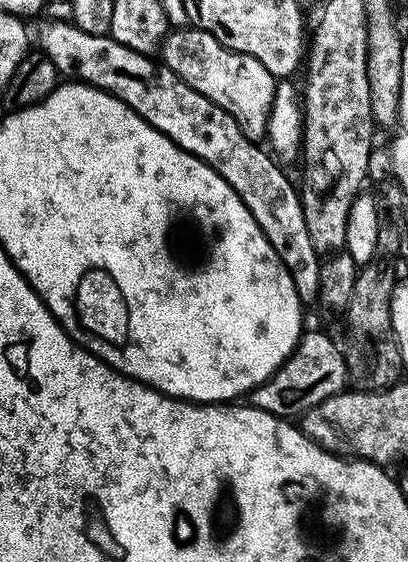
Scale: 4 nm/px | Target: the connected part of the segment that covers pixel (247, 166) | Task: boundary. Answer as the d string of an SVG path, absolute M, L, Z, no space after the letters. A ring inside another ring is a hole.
M47 20L39 28L38 47L53 62L60 77L91 84L102 92L113 94L158 132L169 137L178 148L184 148L221 174L221 178L237 190L249 214L257 218L257 226L261 226L265 238L269 238L269 246L277 250L279 263L289 270L299 299L318 301L321 256L313 246L313 238L309 238L300 193L282 172L283 168L266 152L267 157L256 141L245 138L229 113L209 102L205 94L197 94L193 86L181 82L166 64L137 50L129 50L129 46L121 46L121 42L109 34L85 34L75 23L64 20Z

